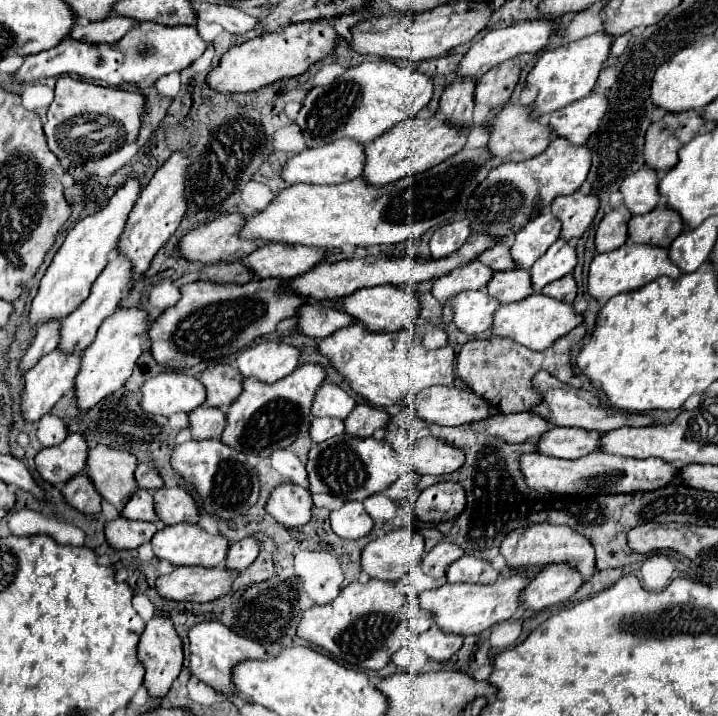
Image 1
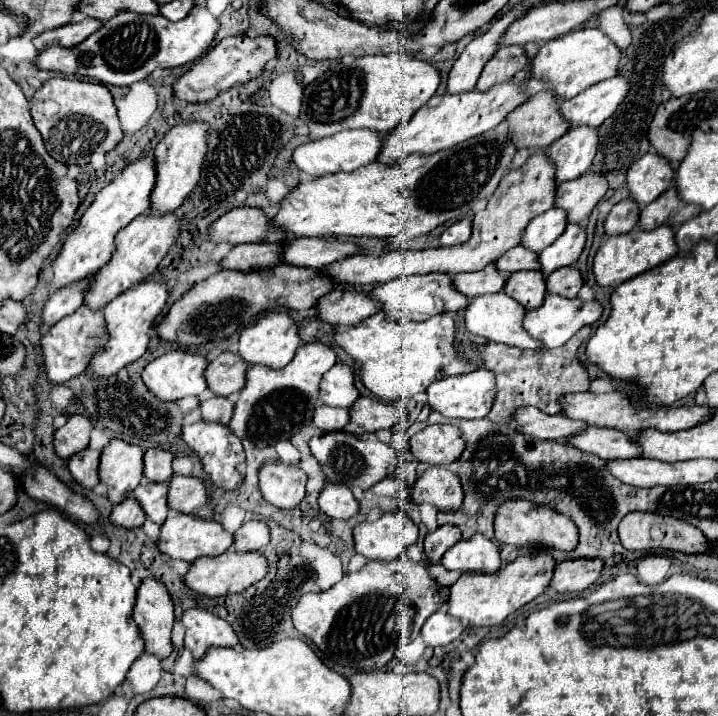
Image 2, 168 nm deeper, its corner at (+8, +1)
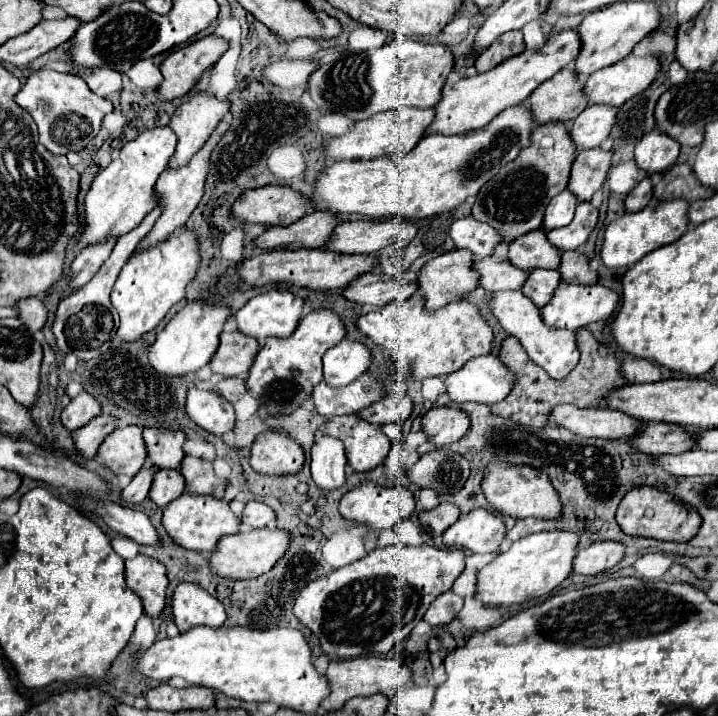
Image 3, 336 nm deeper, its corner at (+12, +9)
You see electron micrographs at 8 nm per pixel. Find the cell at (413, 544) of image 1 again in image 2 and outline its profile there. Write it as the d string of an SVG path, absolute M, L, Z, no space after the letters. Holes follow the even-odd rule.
M382 512L382 516L374 522L360 522L354 528L354 542L356 552L366 556L368 560L394 560L402 552L406 552L408 546L412 546L418 538L418 526L412 522L412 518L406 512Z

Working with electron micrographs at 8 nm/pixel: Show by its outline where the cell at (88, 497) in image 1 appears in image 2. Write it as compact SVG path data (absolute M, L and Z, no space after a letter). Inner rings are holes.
M84 448L82 452L74 454L68 460L72 478L84 488L94 488L98 484L98 464L100 464L100 450L92 448Z

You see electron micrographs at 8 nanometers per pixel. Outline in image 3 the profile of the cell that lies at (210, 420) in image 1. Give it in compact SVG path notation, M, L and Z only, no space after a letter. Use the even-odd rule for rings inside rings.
M224 378L214 386L214 392L220 392L220 396L224 396L228 402L234 404L246 394L246 386L244 380L240 378Z

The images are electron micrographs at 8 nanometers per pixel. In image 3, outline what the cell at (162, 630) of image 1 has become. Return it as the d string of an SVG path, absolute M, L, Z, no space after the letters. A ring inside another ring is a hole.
M136 556L126 560L126 584L140 596L146 616L152 620L160 618L166 604L166 588L168 576L166 568L148 556Z

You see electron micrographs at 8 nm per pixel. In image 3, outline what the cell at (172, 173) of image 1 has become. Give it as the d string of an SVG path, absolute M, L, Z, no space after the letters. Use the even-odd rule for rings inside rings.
M200 92L182 102L168 122L168 128L172 128L178 138L176 152L170 158L168 168L182 168L188 164L188 160L192 160L192 156L206 144L208 136L212 136L228 108L228 102L206 98Z

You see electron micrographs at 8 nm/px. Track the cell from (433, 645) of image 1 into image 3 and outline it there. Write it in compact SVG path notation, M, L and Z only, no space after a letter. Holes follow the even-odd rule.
M452 590L440 594L428 608L424 620L432 626L432 628L442 628L442 626L448 626L456 616L458 612L462 610L462 604L464 600L460 596L456 596Z

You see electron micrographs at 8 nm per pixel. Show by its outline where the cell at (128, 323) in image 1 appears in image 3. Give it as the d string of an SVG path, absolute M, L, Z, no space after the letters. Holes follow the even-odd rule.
M180 230L172 234L166 242L148 248L146 252L134 254L122 268L114 288L112 288L112 306L118 310L120 326L118 336L122 342L138 340L142 334L154 330L166 312L184 298L184 288L194 278L198 270L198 248L196 234L190 230Z

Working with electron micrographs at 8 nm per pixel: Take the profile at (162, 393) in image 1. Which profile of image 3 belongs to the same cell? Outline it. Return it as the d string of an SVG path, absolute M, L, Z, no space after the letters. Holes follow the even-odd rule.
M190 302L186 304L170 322L168 326L158 332L156 342L148 350L148 362L152 362L152 368L164 376L188 376L204 368L212 354L218 348L218 336L220 330L230 316L228 308L224 306L208 306L200 302Z

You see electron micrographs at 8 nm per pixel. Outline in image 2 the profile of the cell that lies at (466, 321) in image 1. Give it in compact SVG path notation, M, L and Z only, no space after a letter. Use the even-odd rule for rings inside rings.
M504 292L500 294L488 294L488 296L478 296L476 300L472 300L466 308L466 328L472 334L484 336L490 342L502 342L508 346L516 346L522 350L542 350L544 344L540 344L540 340L534 340L522 326L524 320L524 306L520 302L516 302L514 298L506 296Z

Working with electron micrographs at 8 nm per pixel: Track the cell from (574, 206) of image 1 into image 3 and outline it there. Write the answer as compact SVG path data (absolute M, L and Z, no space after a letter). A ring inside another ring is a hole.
M600 148L578 152L568 180L568 190L578 198L578 202L588 202L592 194L602 188L610 162L612 152L604 152Z

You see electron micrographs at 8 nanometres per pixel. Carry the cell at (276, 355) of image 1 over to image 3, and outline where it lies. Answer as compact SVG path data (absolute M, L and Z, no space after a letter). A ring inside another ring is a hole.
M286 288L258 294L236 312L238 330L258 342L264 342L264 338L288 338L298 326L302 304L302 298Z

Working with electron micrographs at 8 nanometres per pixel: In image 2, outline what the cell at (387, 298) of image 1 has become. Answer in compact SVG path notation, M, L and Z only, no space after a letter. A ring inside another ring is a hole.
M422 274L422 276L404 276L402 280L390 280L384 284L378 284L372 290L372 298L378 300L382 304L382 310L388 314L390 320L400 322L400 320L428 320L436 314L444 314L444 312L458 312L460 308L468 306L468 298L460 292L452 292L452 278L448 274Z

